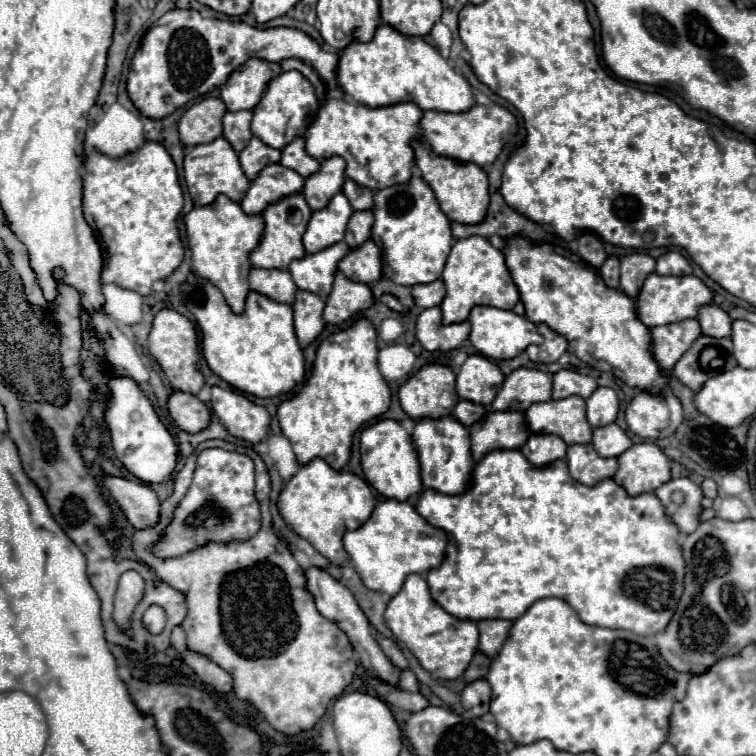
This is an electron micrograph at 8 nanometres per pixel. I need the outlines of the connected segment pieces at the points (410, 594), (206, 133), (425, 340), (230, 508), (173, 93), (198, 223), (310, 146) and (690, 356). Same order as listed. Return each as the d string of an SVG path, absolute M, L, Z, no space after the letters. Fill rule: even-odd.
M410 574L402 586L402 590L392 596L384 612L386 626L392 630L398 642L402 642L414 656L420 666L428 670L436 678L454 680L464 674L470 664L476 648L478 648L478 628L476 622L458 620L446 614L428 592L428 584L420 574Z
M202 98L192 104L178 120L178 132L184 146L208 144L222 134L222 116L226 106L220 98Z
M438 306L422 310L416 320L416 338L430 352L434 350L448 352L458 348L468 338L468 332L470 332L468 322L444 324Z
M210 448L198 454L192 486L188 494L182 498L180 506L176 506L172 521L164 528L160 540L152 544L152 552L158 558L174 558L174 556L186 554L188 550L196 550L196 546L206 546L208 542L220 542L220 544L244 542L256 536L258 530L260 530L260 506L254 498L252 458L248 458L246 454L238 454L238 452ZM209 504L213 507L213 513L198 525L198 528L184 526L184 520L188 514L202 511Z
M174 8L166 12L142 38L140 50L134 54L130 64L126 90L142 116L164 118L190 100L222 86L226 78L250 58L262 58L268 62L298 58L310 64L330 86L336 88L334 72L338 54L324 52L318 42L296 28L254 28L246 22L202 18L196 10Z
M220 194L212 204L208 206L194 206L186 216L186 236L188 246L192 252L192 270L210 280L214 286L220 288L224 294L228 306L240 314L244 308L246 294L250 290L248 286L248 270L250 270L250 252L258 244L264 220L258 214L244 214L238 202L232 202L228 196Z
M328 98L314 114L306 128L304 142L312 158L342 156L346 160L346 176L370 190L382 190L392 184L404 184L412 176L414 150L410 140L420 134L418 120L422 110L414 102L396 102L390 106L370 108L350 100Z
M700 336L692 348L676 362L672 374L690 390L698 390L710 376L736 366L730 338Z

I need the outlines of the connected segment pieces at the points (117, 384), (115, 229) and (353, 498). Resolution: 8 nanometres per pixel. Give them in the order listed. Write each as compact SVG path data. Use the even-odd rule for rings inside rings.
M110 374L108 388L110 388L110 400L104 412L104 420L108 424L112 448L118 460L126 466L128 472L132 472L138 480L146 484L166 482L172 476L176 468L176 460L178 460L178 444L174 436L160 422L152 402L132 378Z
M150 140L120 158L110 158L92 150L84 162L82 180L84 214L92 214L106 248L102 284L112 282L120 288L136 290L142 296L150 294L152 284L170 276L184 256L176 228L176 218L184 206L184 194L170 154L162 144Z
M322 458L302 464L298 472L284 484L278 496L278 510L284 522L298 536L306 538L332 564L346 562L348 556L342 546L342 534L364 524L372 514L374 504L374 494L362 478L348 470L334 470Z

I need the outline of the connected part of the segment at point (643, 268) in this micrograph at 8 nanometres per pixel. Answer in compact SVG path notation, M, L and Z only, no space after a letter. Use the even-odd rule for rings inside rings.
M640 252L620 258L620 286L622 286L622 290L630 298L636 298L644 278L650 272L654 272L654 266L656 266L656 260L648 254L640 254Z

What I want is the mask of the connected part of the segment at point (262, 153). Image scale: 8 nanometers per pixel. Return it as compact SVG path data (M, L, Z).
M252 136L252 140L248 142L248 146L246 146L238 156L240 156L240 164L242 164L244 174L252 180L252 178L256 178L256 174L258 174L264 166L274 164L274 162L280 160L280 150L270 148L270 146L266 146L260 138Z

